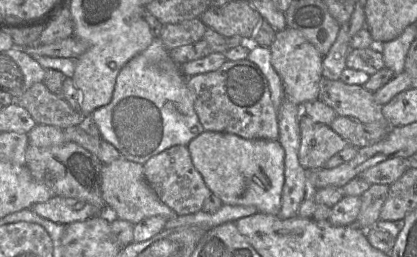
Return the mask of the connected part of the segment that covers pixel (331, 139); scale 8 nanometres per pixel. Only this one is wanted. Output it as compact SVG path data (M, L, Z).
M305 114L299 117L299 130L298 161L307 172L323 169L332 156L348 145L329 126L314 122Z

